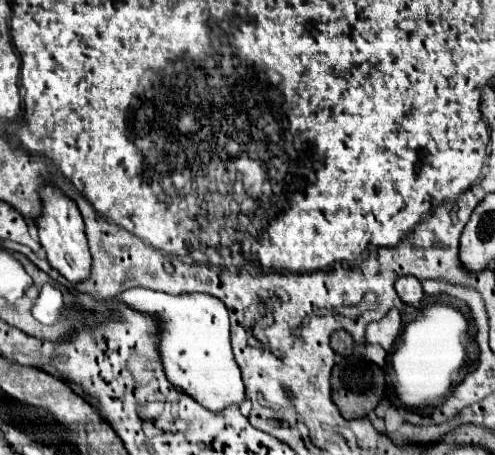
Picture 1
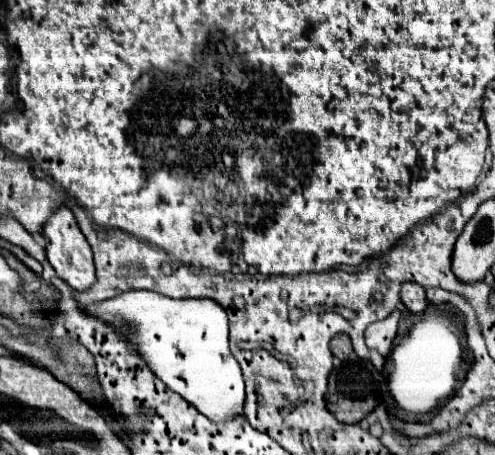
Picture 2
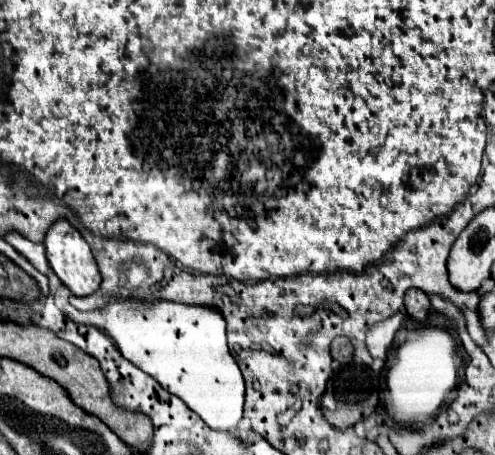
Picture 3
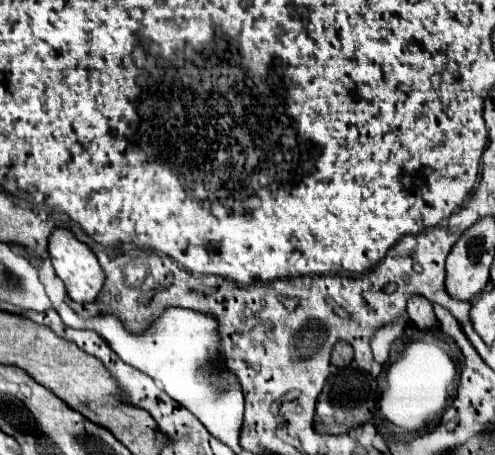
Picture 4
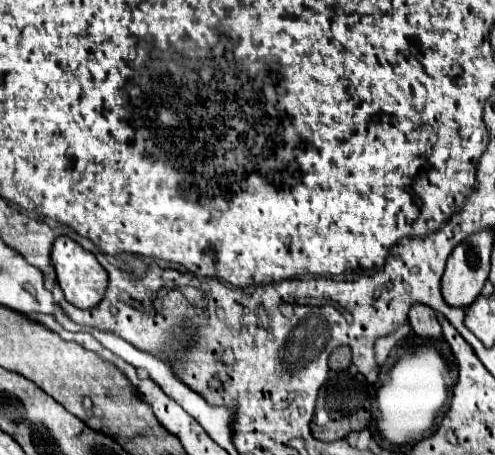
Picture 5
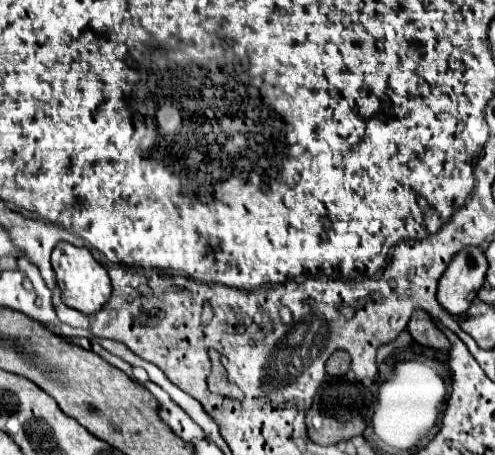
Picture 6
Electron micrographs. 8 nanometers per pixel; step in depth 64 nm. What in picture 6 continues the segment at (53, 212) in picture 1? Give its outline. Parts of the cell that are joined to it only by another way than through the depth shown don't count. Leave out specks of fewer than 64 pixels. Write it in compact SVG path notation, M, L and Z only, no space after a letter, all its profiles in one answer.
M60 242L52 252L52 268L56 272L56 280L62 290L62 302L68 308L74 308L86 316L104 308L104 304L108 302L112 294L112 284L110 284L110 276L106 268L94 260L90 250L72 246L68 242Z

